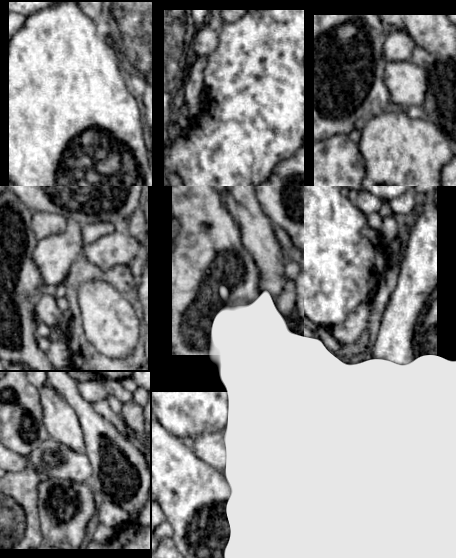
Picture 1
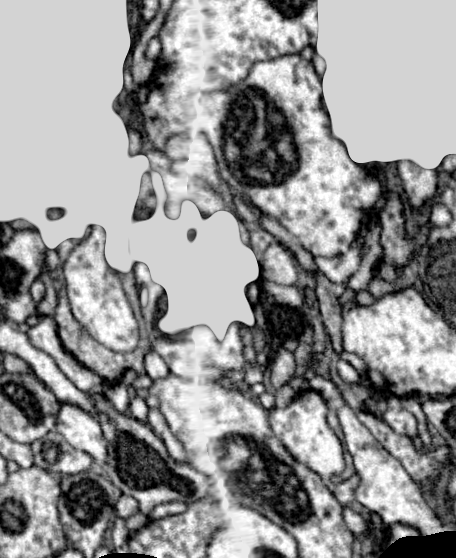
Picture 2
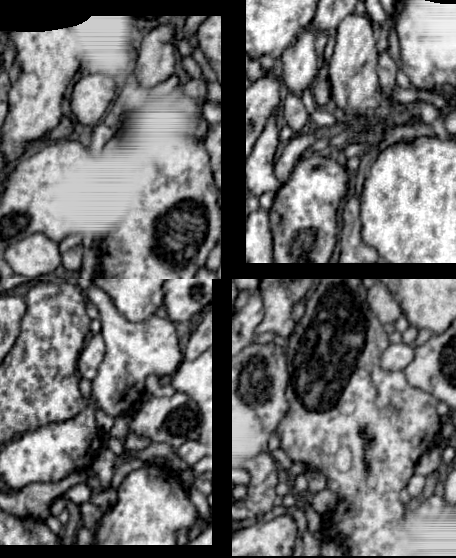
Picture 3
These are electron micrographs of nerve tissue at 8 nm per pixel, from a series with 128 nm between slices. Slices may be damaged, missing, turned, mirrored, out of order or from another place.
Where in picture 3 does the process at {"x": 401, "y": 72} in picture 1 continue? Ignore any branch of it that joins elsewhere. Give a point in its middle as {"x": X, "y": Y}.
{"x": 91, "y": 94}

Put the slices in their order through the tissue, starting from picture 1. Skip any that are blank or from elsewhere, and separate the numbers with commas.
1, 2, 3

